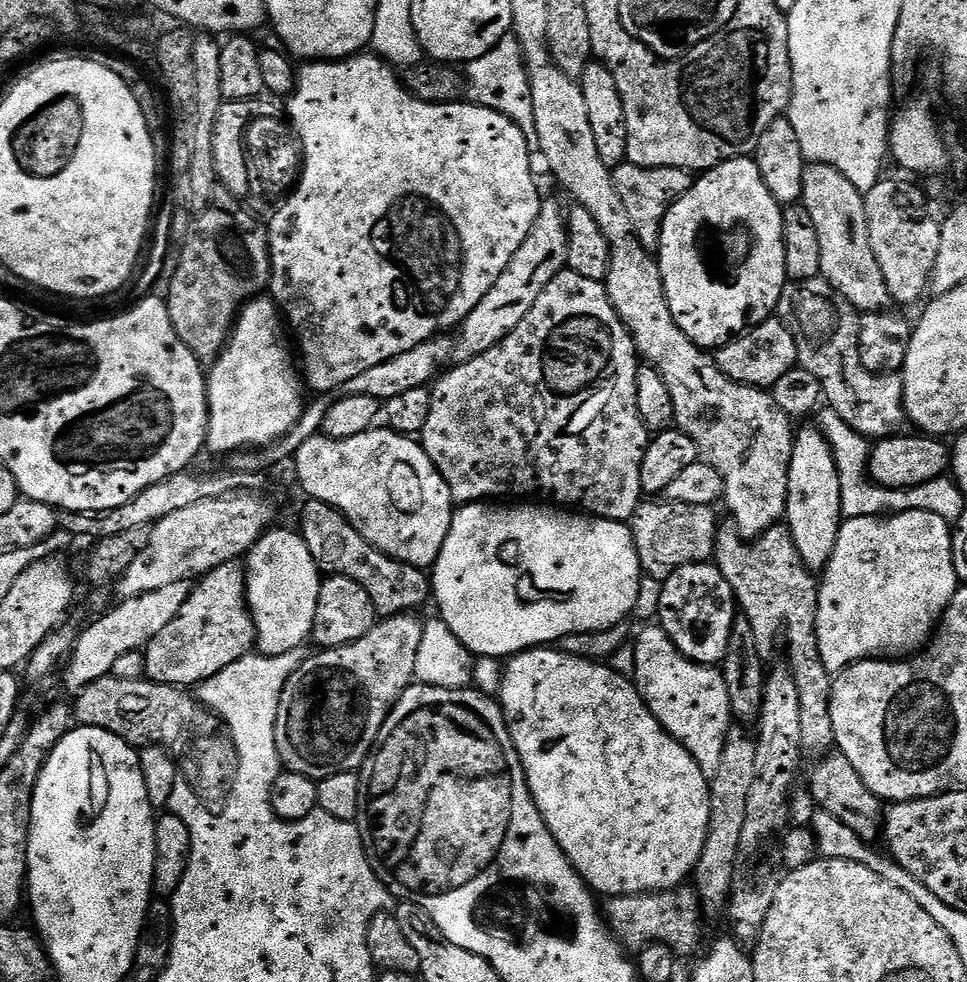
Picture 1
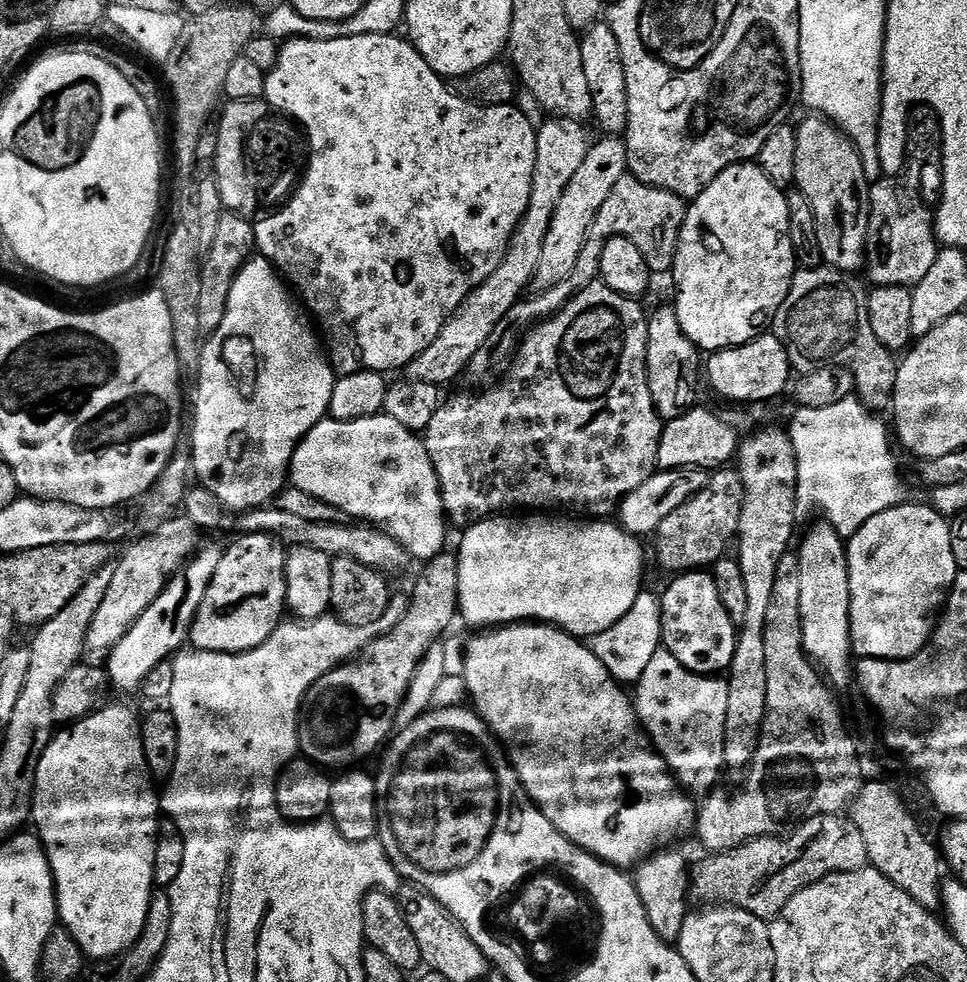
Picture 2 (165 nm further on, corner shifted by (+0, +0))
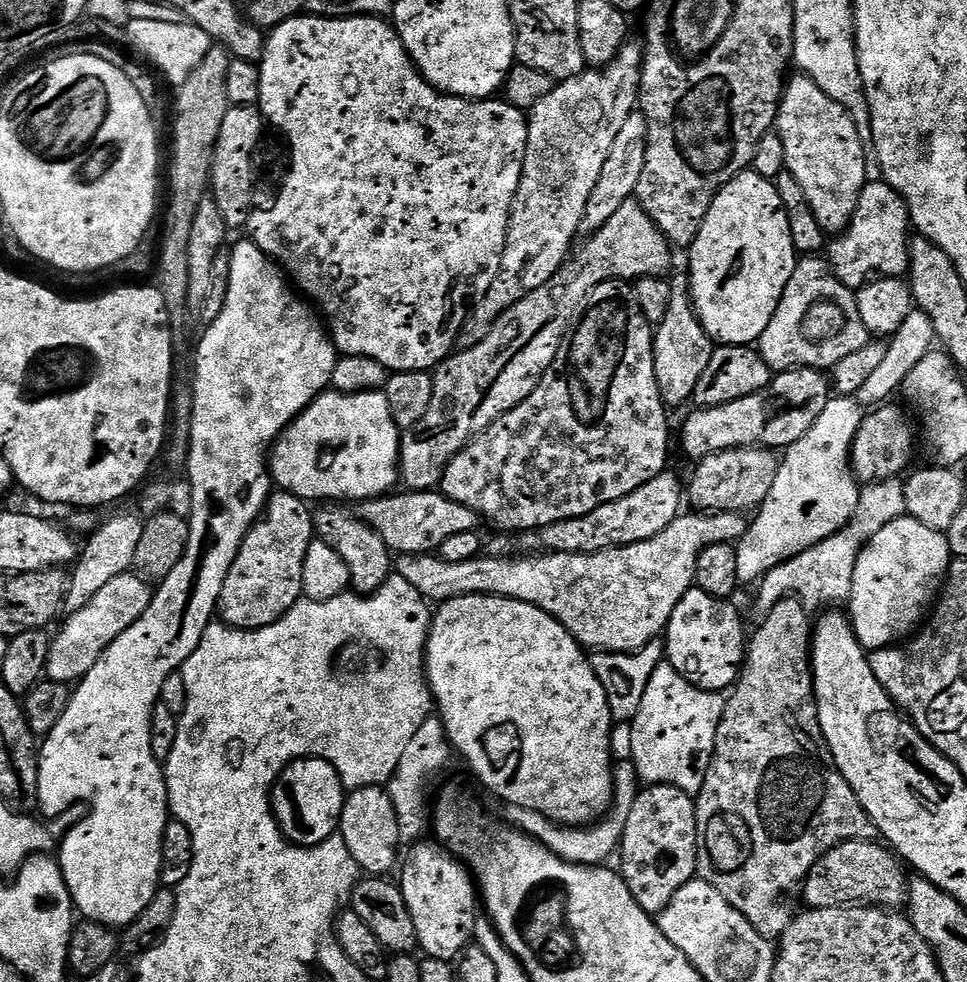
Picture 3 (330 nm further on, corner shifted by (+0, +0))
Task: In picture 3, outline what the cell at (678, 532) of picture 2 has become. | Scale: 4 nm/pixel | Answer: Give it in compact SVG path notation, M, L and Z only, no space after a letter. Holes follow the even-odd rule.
M731 448L725 452L715 452L695 465L692 472L692 485L687 485L686 496L692 499L693 509L704 514L717 512L751 513L763 504L770 486L780 469L780 460L769 449Z

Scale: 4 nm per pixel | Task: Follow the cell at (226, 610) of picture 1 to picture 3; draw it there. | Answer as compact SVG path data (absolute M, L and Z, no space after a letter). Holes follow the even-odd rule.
M276 490L268 497L260 519L246 534L222 586L218 616L228 627L265 628L281 620L301 600L302 566L306 566L306 550L310 550L314 539L313 515L313 509L299 496Z

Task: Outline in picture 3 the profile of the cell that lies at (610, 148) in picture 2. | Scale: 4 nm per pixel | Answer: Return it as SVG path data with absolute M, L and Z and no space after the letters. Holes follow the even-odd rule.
M637 110L626 118L626 126L618 130L618 138L614 138L614 146L606 158L606 166L602 166L602 174L598 177L598 186L594 186L594 194L586 202L586 214L580 223L580 232L591 234L598 231L610 218L622 202L633 199L638 186L638 178L642 178L642 166L646 166L646 158L650 155L648 138L648 120L644 113Z

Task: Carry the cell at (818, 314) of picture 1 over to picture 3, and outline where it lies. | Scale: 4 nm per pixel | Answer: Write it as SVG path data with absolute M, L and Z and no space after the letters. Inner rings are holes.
M819 255L804 256L797 259L794 274L790 274L790 282L786 282L786 290L782 294L782 302L778 302L778 310L774 318L770 318L770 326L762 330L762 338L758 341L758 351L766 366L773 373L789 372L792 368L818 368L829 370L836 368L849 354L858 354L862 346L870 343L870 337L862 322L862 314L858 314L856 292L845 286L828 267L827 259ZM852 328L853 344L839 344L840 331L848 332Z

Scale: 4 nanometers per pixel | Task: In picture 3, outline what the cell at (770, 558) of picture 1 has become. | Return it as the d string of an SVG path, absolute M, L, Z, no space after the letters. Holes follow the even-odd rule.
M785 598L779 600L761 620L760 629L756 633L751 633L746 644L746 655L744 667L741 671L738 683L731 689L726 700L726 708L722 714L722 725L731 724L732 712L736 715L736 720L740 723L740 728L744 732L720 731L716 736L714 754L710 762L710 770L706 770L706 782L702 782L702 790L697 792L694 799L696 802L696 821L698 822L698 842L696 843L696 876L699 879L710 882L734 910L738 910L762 934L767 940L775 941L783 936L785 930L792 925L794 912L791 912L786 905L780 901L783 892L792 892L799 889L808 878L808 871L819 862L824 855L832 848L837 848L842 842L847 840L876 840L878 833L872 821L868 819L866 810L858 802L854 790L846 782L846 778L838 770L834 758L828 749L826 738L819 732L818 706L816 705L816 691L812 685L812 634L814 631L813 617L808 617L809 609L801 601L795 598ZM760 715L768 716L768 720L776 728L800 728L805 724L812 728L812 732L752 732L760 724Z

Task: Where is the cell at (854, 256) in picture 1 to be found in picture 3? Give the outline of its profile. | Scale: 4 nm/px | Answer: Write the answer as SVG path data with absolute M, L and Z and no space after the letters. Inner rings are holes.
M796 74L784 85L784 96L780 99L780 112L776 115L774 128L782 138L782 146L786 146L786 171L798 178L798 186L802 186L802 194L806 194L806 202L810 210L814 210L818 226L822 226L828 234L843 233L854 218L861 190L870 180L866 174L866 162L870 156L864 153L867 152L866 146L858 134L858 126L854 126L852 116L810 77Z

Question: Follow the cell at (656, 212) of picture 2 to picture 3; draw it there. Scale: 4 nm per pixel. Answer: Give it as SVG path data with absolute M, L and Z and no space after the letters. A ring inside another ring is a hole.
M633 198L622 202L614 213L614 218L606 222L598 231L591 233L584 245L571 253L570 259L546 282L546 286L538 286L522 302L514 302L498 322L473 348L460 348L444 360L432 372L434 382L434 398L430 398L430 406L426 409L422 422L418 426L407 429L400 437L400 474L399 483L409 492L431 492L444 477L446 466L459 454L470 441L481 432L485 432L496 420L502 418L514 406L518 406L538 386L540 379L550 370L554 358L558 354L564 336L570 331L574 321L579 317L588 295L607 280L637 282L644 277L667 277L673 271L673 245L658 230L656 223L648 216L648 211Z

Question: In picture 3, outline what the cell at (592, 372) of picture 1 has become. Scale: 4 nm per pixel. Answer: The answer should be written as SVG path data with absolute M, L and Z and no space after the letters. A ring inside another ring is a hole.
M607 280L602 282L590 295L578 317L573 323L570 331L564 336L560 344L558 354L546 370L546 374L538 382L538 386L528 397L514 410L502 414L500 420L496 420L485 432L473 438L462 451L448 463L444 471L444 477L440 479L439 491L446 498L454 502L460 502L462 506L470 506L485 521L488 520L500 534L519 534L522 532L535 532L550 526L554 522L562 522L570 518L582 518L598 506L606 506L610 502L618 502L618 498L626 498L626 494L634 494L646 482L669 467L668 465L668 415L669 409L662 402L658 382L654 378L654 346L652 337L654 335L653 325L648 323L639 302L636 300L636 290L631 283L622 280Z

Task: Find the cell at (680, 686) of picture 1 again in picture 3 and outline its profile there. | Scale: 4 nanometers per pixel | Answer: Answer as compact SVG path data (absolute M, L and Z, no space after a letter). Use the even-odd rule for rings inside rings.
M660 664L658 670L650 674L646 694L642 694L642 706L638 706L638 714L630 722L630 762L641 781L648 786L669 784L695 797L702 790L702 782L706 782L716 736L722 731L724 711L726 700L721 693L702 690L682 678L672 664Z

